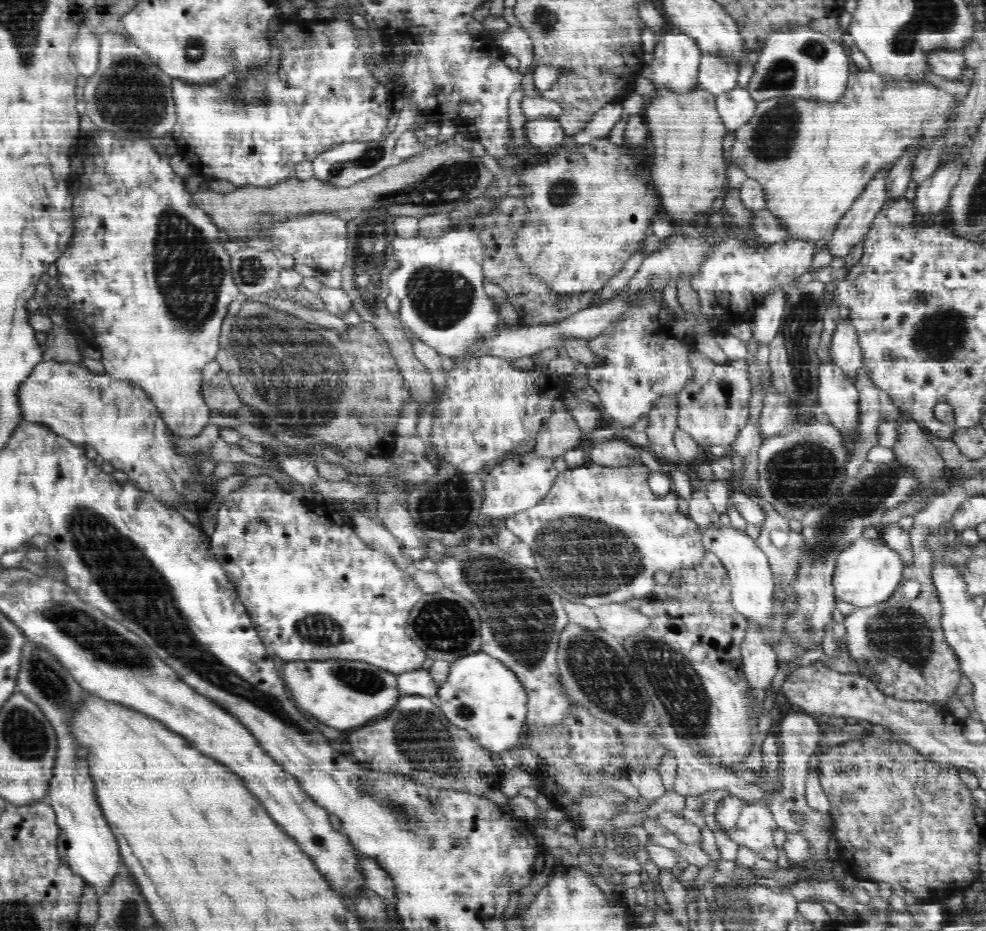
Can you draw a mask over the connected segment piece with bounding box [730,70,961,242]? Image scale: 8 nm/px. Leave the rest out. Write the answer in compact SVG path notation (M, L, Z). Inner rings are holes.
M858 71L858 73L850 74L844 96L839 101L832 102L832 104L812 99L788 98L758 102L755 116L751 122L742 126L742 128L738 128L738 131L735 132L735 142L731 150L730 162L736 167L742 168L749 178L756 180L760 187L763 188L766 197L766 210L770 211L770 214L779 220L779 224L786 231L786 234L790 235L790 238L816 242L821 238L827 238L833 234L844 214L850 210L854 201L858 199L858 196L861 196L861 193L865 191L866 186L876 178L878 172L888 171L910 148L924 149L928 144L932 144L936 138L945 136L944 133L947 132L946 122L952 118L952 110L956 108L956 102L961 102L960 100L944 90L935 88L931 84L918 84L917 87L910 87L909 83L890 83L890 81L882 79L882 77L879 77L872 71Z

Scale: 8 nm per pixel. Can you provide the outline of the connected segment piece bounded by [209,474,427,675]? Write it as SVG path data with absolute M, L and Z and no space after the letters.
M268 474L249 478L244 481L239 488L226 495L222 501L222 506L215 515L215 530L209 536L211 541L211 550L215 558L222 564L226 574L232 581L234 589L237 591L238 597L246 607L252 624L255 626L260 639L265 646L280 657L283 662L288 661L324 661L331 659L340 660L358 660L364 663L372 664L383 670L390 670L395 675L402 672L416 671L422 668L424 661L427 659L426 654L416 643L407 635L406 625L410 616L410 612L414 605L421 602L425 597L425 593L418 587L416 581L412 580L412 576L408 576L404 570L400 570L396 566L396 562L390 556L378 552L376 549L366 545L352 528L348 526L338 526L332 524L330 520L318 516L316 512L306 510L306 506L302 502L298 502L296 498L292 498L290 492L282 489Z

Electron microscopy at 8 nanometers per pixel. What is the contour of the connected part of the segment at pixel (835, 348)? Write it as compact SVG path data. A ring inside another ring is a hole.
M846 319L840 320L836 326L829 350L830 357L838 365L839 370L846 374L850 382L856 382L856 376L863 364L862 349L855 338L856 331Z

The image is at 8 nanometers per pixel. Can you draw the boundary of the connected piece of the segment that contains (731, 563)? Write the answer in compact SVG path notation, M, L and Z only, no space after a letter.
M722 526L716 531L703 531L702 539L705 550L710 551L720 560L722 567L728 574L731 582L731 600L735 610L750 622L766 624L773 614L776 590L773 573L766 554L756 545L755 540L752 540L746 533L737 532L732 526L728 528Z

